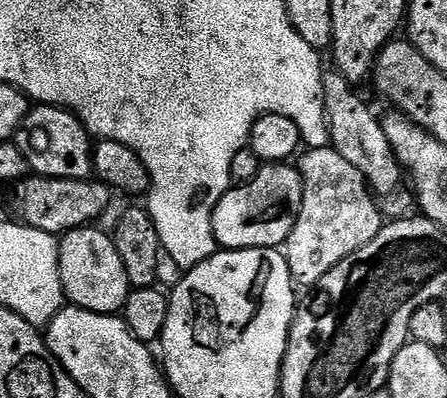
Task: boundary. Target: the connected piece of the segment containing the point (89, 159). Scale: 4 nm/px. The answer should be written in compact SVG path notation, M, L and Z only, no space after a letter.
M35 105L18 129L16 141L35 175L72 180L93 175L95 143L82 119L72 110L64 110L60 106Z

